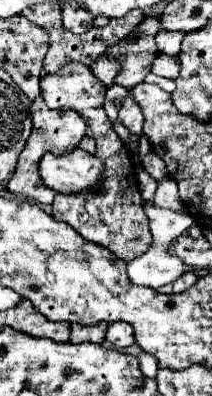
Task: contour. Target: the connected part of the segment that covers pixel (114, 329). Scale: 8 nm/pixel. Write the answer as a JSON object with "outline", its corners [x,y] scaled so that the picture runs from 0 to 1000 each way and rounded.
{"outline":[[[524,816],[505,826],[495,861],[524,866],[542,881],[608,876],[608,871],[637,866],[637,856],[627,856],[627,826],[608,826],[599,816]]]}

